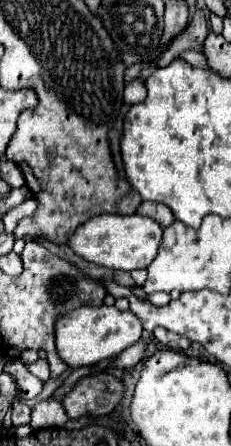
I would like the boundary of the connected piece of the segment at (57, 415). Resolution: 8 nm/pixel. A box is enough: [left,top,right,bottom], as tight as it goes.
[30,400,69,428]

